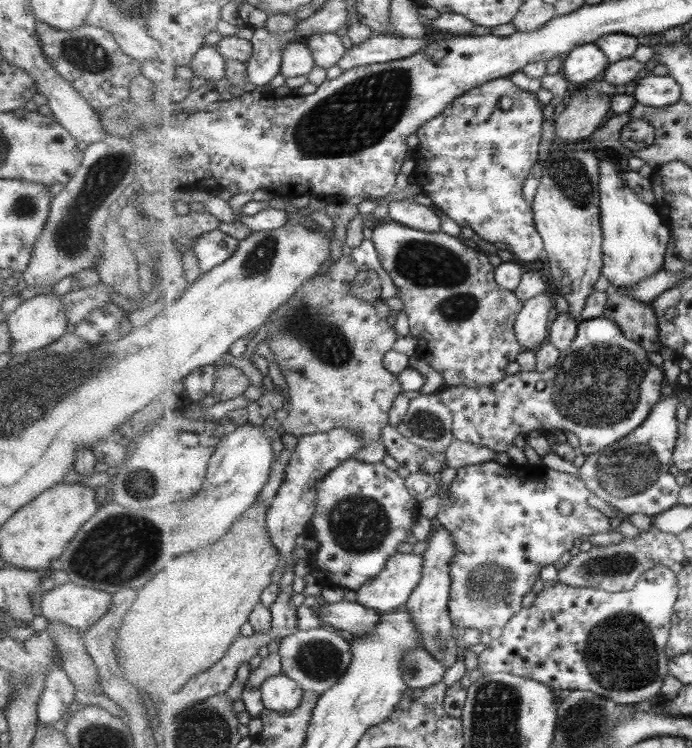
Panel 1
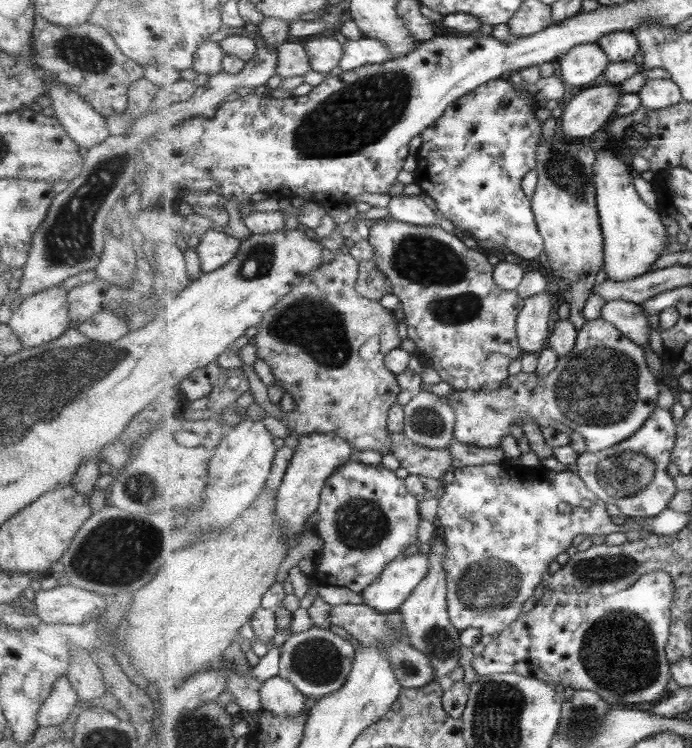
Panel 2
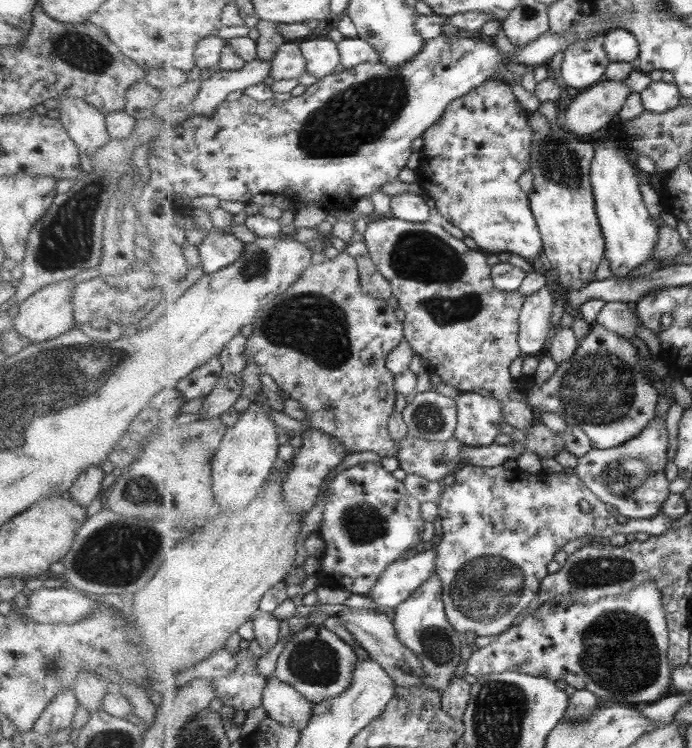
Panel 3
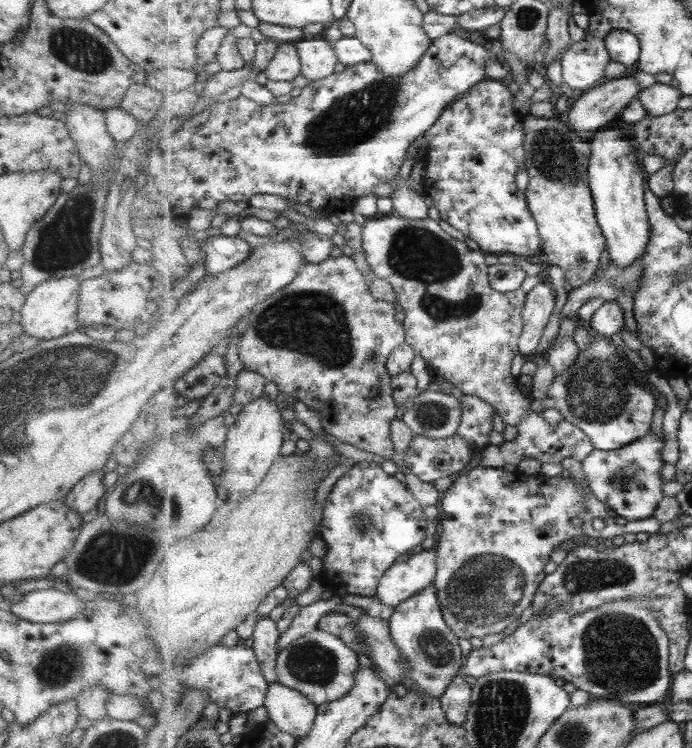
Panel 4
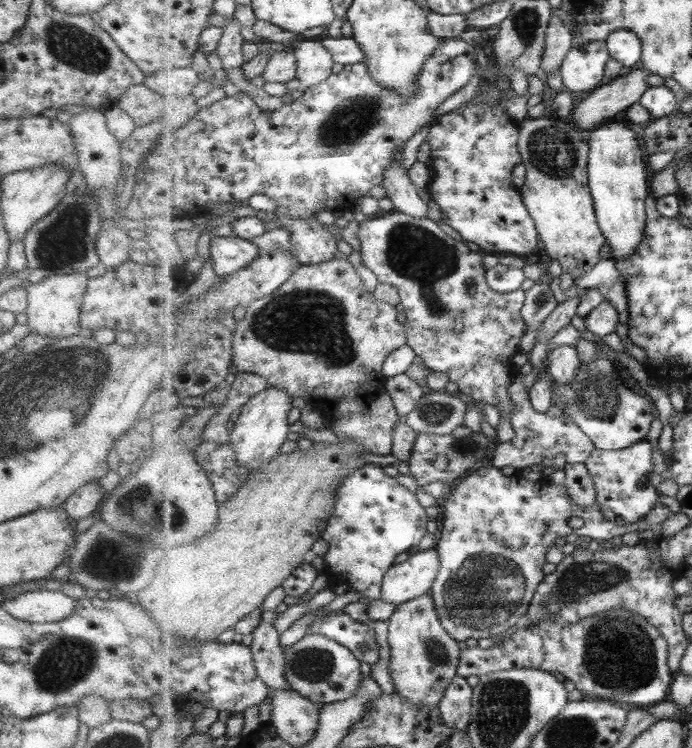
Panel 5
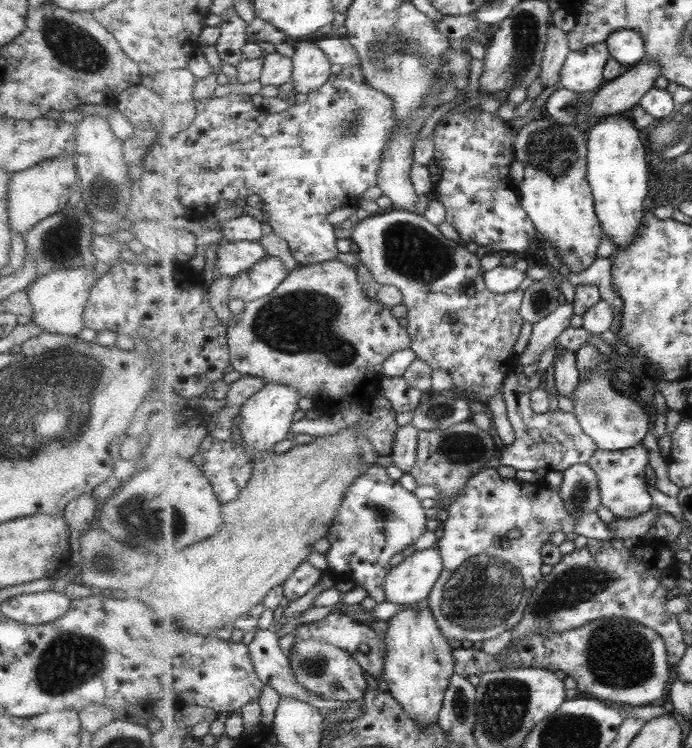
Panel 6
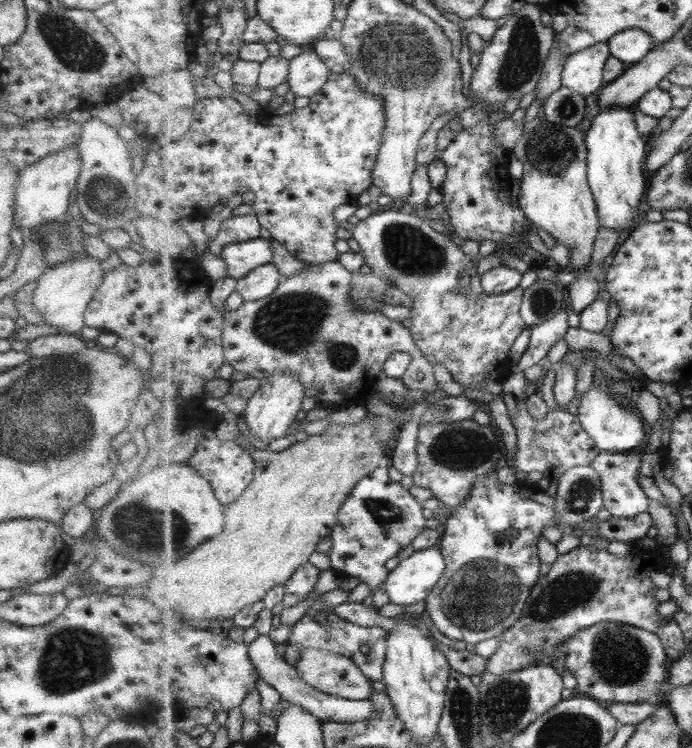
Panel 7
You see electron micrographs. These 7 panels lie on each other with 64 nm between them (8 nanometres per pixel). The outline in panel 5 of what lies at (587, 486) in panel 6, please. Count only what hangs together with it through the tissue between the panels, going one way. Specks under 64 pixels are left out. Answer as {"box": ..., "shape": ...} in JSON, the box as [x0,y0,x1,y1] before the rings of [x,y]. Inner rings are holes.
{"box":[565,463,598,506],"shape":[[[569,463],[565,467],[565,482],[569,496],[575,506],[592,506],[597,504],[598,492],[585,463]]]}

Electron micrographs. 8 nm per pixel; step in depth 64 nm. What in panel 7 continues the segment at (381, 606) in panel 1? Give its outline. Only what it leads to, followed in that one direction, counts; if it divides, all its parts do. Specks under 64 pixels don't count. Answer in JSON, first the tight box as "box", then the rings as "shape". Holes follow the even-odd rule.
{"box":[383,546,446,604],"shape":[[[439,546],[414,551],[390,572],[383,588],[393,604],[425,602],[443,578],[446,568],[446,557]]]}

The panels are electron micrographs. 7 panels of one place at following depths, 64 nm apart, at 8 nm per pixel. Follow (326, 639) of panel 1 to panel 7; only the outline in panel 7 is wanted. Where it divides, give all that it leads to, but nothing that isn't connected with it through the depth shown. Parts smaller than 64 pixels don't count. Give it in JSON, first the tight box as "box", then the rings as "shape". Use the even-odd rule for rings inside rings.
{"box":[296,648,374,700],"shape":[[[304,648],[296,669],[305,682],[315,686],[321,692],[347,698],[347,700],[367,700],[374,693],[373,686],[371,686],[372,680],[367,678],[366,673],[355,661],[327,650]]]}

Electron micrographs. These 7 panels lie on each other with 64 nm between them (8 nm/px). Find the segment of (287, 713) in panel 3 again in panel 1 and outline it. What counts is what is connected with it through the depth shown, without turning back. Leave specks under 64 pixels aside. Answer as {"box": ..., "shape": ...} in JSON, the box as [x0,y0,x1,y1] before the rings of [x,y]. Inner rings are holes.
{"box":[260,673,305,713],"shape":[[[283,673],[267,679],[260,691],[265,708],[278,713],[294,711],[299,708],[305,696],[303,687]]]}

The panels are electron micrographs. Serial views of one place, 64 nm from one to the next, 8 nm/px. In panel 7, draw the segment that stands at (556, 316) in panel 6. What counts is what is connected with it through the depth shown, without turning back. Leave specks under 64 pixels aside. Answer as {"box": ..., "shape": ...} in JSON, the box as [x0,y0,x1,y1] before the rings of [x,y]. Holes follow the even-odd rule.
{"box":[519,306,569,370],"shape":[[[567,306],[562,311],[559,311],[553,319],[543,321],[531,327],[530,342],[525,353],[519,359],[520,370],[527,370],[539,366],[543,358],[547,357],[549,350],[553,348],[555,342],[559,342],[567,330],[569,330],[569,314]]]}

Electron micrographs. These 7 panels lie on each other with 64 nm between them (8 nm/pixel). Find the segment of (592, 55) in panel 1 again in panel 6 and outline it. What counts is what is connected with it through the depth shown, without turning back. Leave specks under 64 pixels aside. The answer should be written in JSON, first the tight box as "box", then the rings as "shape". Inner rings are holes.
{"box":[561,43,611,92],"shape":[[[607,43],[571,51],[562,70],[561,85],[575,92],[593,92],[605,84],[603,70],[611,58]]]}

